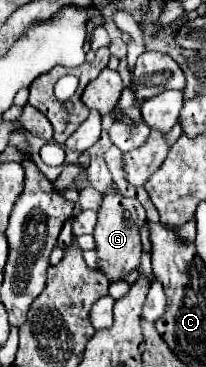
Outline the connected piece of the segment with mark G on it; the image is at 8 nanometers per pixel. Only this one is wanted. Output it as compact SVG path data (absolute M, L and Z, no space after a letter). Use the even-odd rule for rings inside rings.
M110 190L102 194L102 204L98 210L98 224L94 230L96 238L96 252L98 252L98 264L100 270L106 274L108 280L120 280L126 272L138 268L140 264L140 228L146 224L146 210L136 198L126 198L118 194L118 190ZM128 212L128 216L124 216Z

